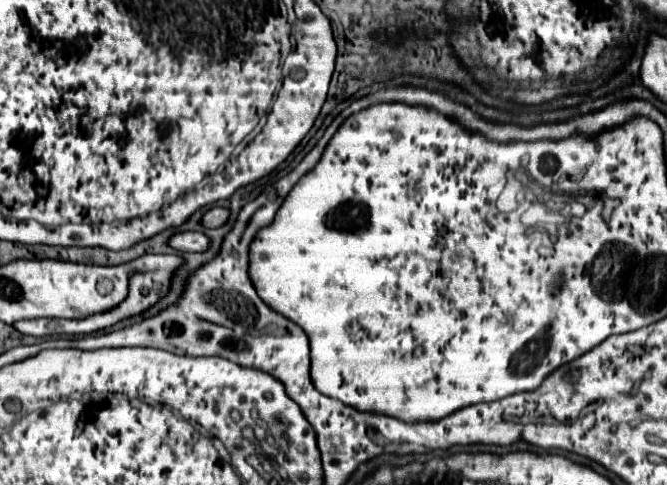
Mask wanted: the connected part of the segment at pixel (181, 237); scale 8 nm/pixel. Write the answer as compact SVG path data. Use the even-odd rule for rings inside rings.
M183 231L183 233L175 233L169 239L169 245L175 251L187 253L187 251L205 251L209 245L209 239L203 233L195 233L195 231Z

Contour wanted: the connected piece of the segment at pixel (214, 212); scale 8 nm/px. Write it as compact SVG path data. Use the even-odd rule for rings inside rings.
M213 207L209 211L205 211L205 215L201 217L201 225L207 227L207 229L215 229L215 227L221 227L229 217L229 211L223 209L223 207Z

